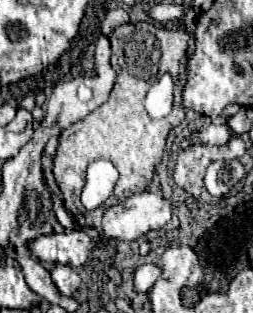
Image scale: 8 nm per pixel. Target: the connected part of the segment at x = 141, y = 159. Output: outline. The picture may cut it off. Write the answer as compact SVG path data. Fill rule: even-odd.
M111 43L111 65L117 69L117 81L115 81L115 87L109 95L109 99L97 107L93 113L89 113L85 119L73 123L71 127L63 129L61 135L59 135L59 147L57 147L57 157L53 161L53 175L55 175L55 181L63 193L63 203L65 203L65 209L73 213L73 217L79 221L78 225L84 227L87 225L87 211L81 201L79 201L79 193L83 189L83 179L85 179L85 169L87 169L87 163L95 161L95 159L109 159L113 161L113 165L117 167L119 171L119 181L115 185L115 191L113 195L107 199L107 207L111 205L119 205L123 203L127 197L135 195L135 193L141 193L149 187L151 179L153 179L153 173L155 173L155 167L161 163L163 159L163 151L165 151L165 141L167 141L167 135L169 131L181 121L183 117L183 106L182 106L182 93L183 85L181 85L181 91L179 96L175 96L175 84L173 81L173 107L171 107L171 113L167 117L163 117L161 121L159 119L153 119L145 113L145 107L143 107L143 99L145 99L145 93L149 91L151 87L151 81L145 81L145 79L135 79L139 75L133 75L129 71L129 67L125 65L125 57L123 57L123 51L119 51L119 47L115 47L115 43Z

